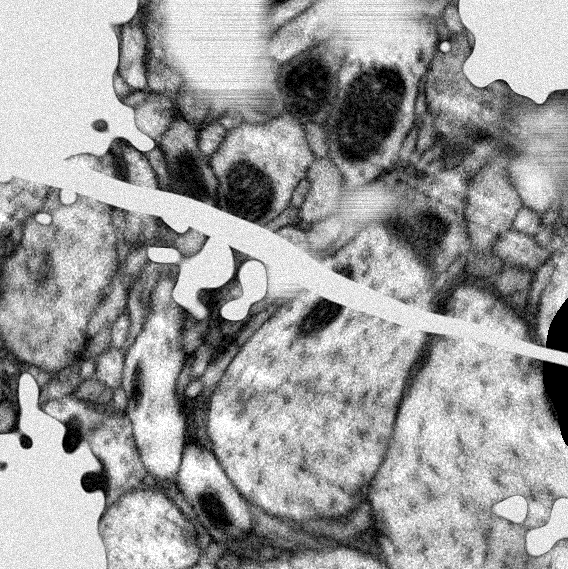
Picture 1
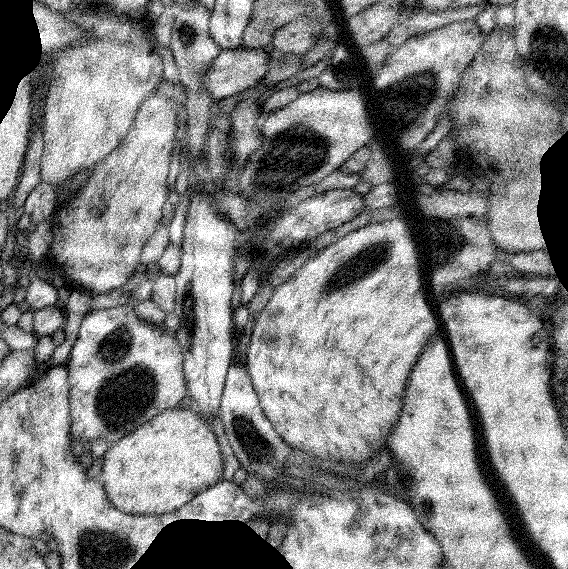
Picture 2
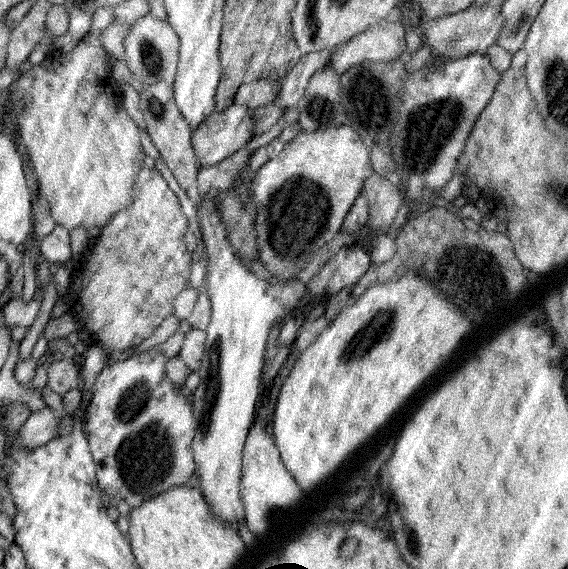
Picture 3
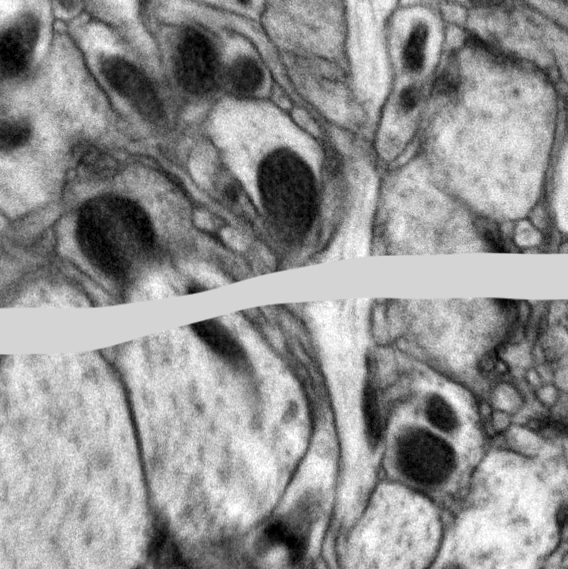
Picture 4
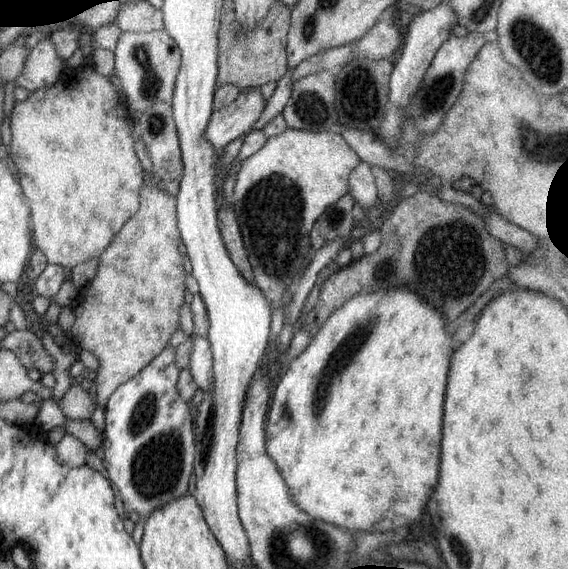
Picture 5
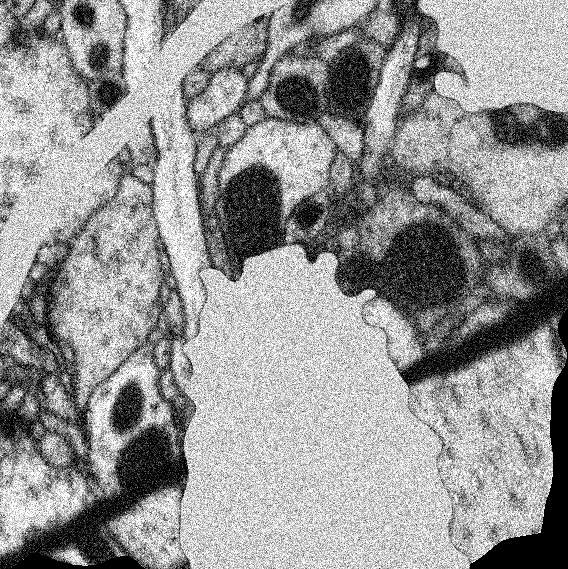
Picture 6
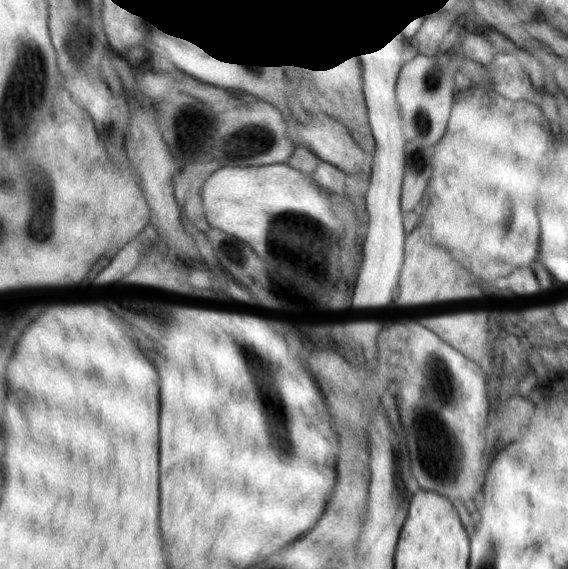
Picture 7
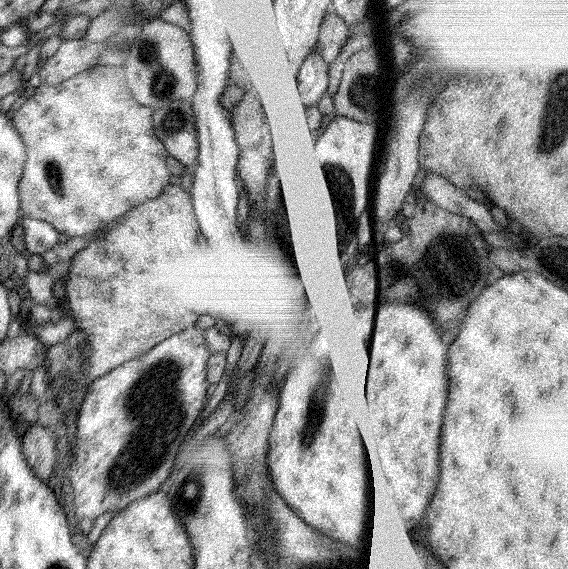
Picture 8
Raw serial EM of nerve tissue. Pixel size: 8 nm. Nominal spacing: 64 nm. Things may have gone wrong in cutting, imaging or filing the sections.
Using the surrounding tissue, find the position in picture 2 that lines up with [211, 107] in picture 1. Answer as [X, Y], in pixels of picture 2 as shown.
[292, 72]

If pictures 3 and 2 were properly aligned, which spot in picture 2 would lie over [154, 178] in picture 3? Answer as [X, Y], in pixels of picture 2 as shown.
[166, 110]

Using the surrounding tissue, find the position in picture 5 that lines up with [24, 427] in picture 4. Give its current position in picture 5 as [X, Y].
[557, 388]

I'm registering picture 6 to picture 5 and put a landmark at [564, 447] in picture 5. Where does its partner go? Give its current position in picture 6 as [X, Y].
[516, 418]

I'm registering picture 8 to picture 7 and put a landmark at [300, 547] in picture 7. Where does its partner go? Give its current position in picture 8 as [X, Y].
[299, 523]

